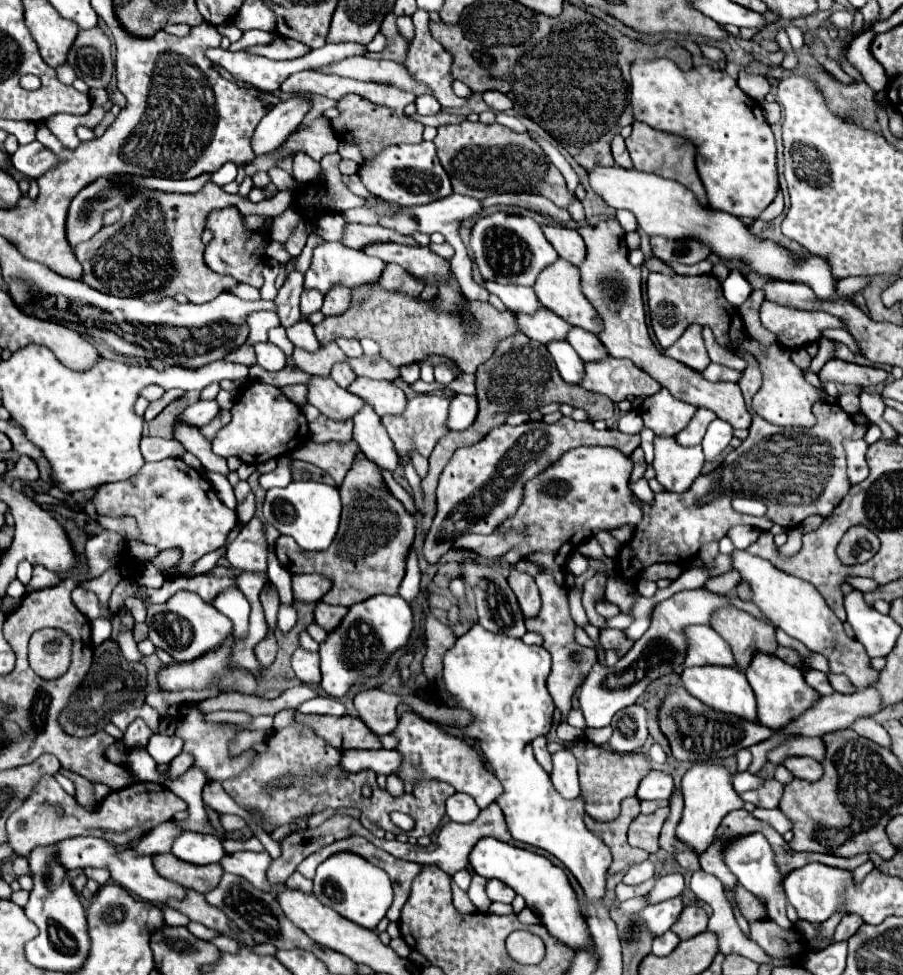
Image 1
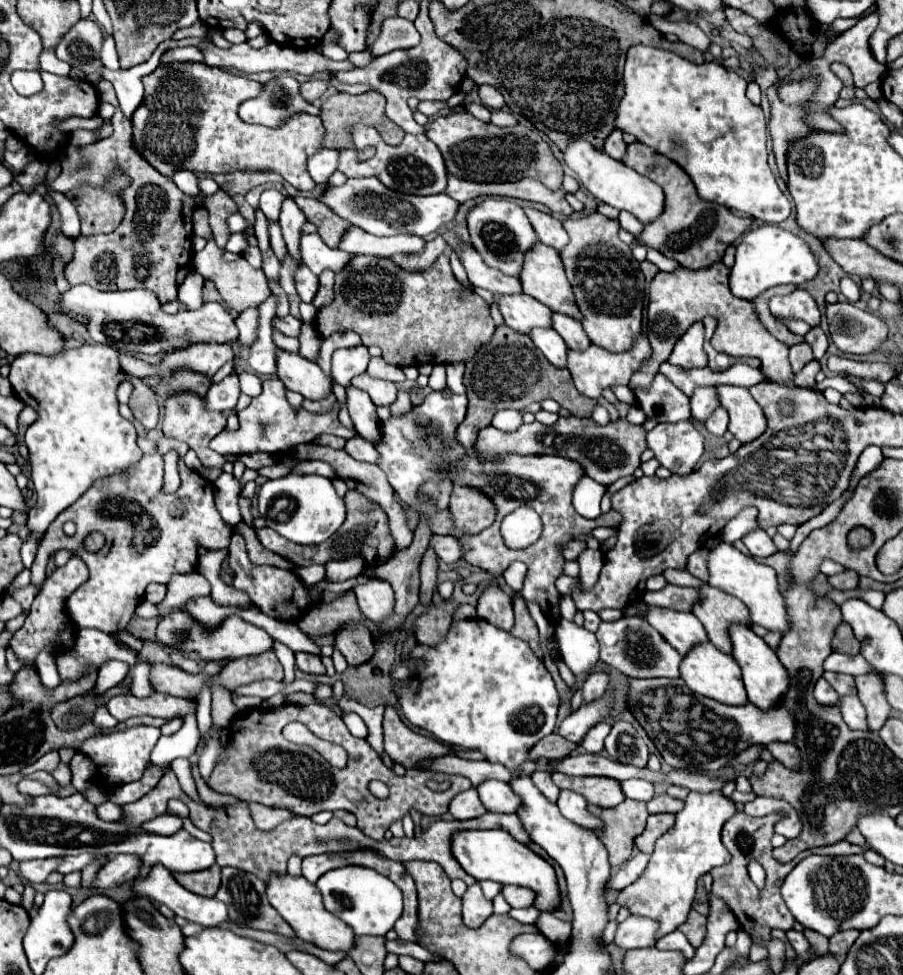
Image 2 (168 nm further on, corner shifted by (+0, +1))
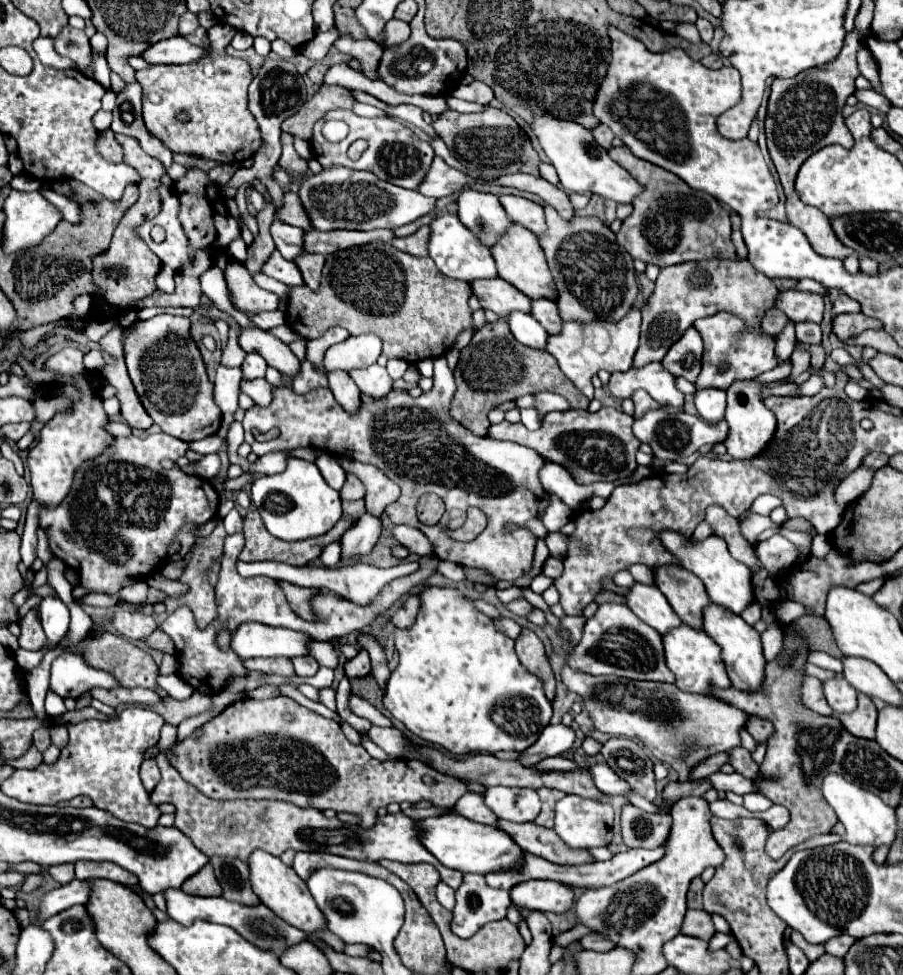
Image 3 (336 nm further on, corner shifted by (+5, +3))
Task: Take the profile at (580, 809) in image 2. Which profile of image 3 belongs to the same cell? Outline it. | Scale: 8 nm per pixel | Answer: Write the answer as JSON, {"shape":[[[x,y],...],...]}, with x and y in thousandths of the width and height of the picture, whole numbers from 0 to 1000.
{"shape":[[[627,815],[616,824],[614,852],[631,871],[656,871],[676,867],[678,846],[680,846],[680,830],[671,822],[647,819],[642,815]]]}

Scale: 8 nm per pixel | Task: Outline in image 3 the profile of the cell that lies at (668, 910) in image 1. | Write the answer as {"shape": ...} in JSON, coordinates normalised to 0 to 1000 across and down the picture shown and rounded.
{"shape":[[[660,957],[647,959],[640,967],[642,967],[645,973],[656,973],[656,975],[676,975],[680,971],[680,967],[676,967],[673,963],[669,963],[669,961],[660,959]]]}

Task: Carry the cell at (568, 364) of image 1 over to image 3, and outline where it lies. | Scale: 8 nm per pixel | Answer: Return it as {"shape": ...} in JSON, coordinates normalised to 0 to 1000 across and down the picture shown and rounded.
{"shape":[[[569,319],[569,323],[560,325],[563,329],[563,335],[567,339],[567,344],[583,356],[589,356],[589,358],[602,358],[605,354],[605,348],[607,348],[607,342],[602,339],[600,333],[596,333],[589,323],[585,321],[576,321],[576,319]]]}

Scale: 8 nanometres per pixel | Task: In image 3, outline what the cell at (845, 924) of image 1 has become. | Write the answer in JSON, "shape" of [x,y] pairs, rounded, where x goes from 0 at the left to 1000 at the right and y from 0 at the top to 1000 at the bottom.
{"shape":[[[930,959],[930,961],[919,963],[913,971],[915,971],[915,977],[919,977],[919,979],[924,979],[924,982],[935,982],[937,975],[944,971],[946,965],[948,965],[948,963],[941,961],[941,959]]]}

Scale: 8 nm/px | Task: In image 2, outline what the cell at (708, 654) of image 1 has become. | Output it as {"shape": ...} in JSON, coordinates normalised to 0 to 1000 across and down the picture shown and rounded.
{"shape":[[[721,623],[714,633],[739,659],[743,659],[756,674],[772,662],[785,659],[783,649],[779,649],[779,641],[767,629],[754,629],[734,623]]]}

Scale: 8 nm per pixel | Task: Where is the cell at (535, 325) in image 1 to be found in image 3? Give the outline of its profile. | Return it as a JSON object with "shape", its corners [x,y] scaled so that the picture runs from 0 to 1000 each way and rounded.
{"shape":[[[554,284],[525,288],[523,298],[529,305],[534,317],[543,317],[554,325],[563,325],[567,319],[587,321],[587,305]]]}

